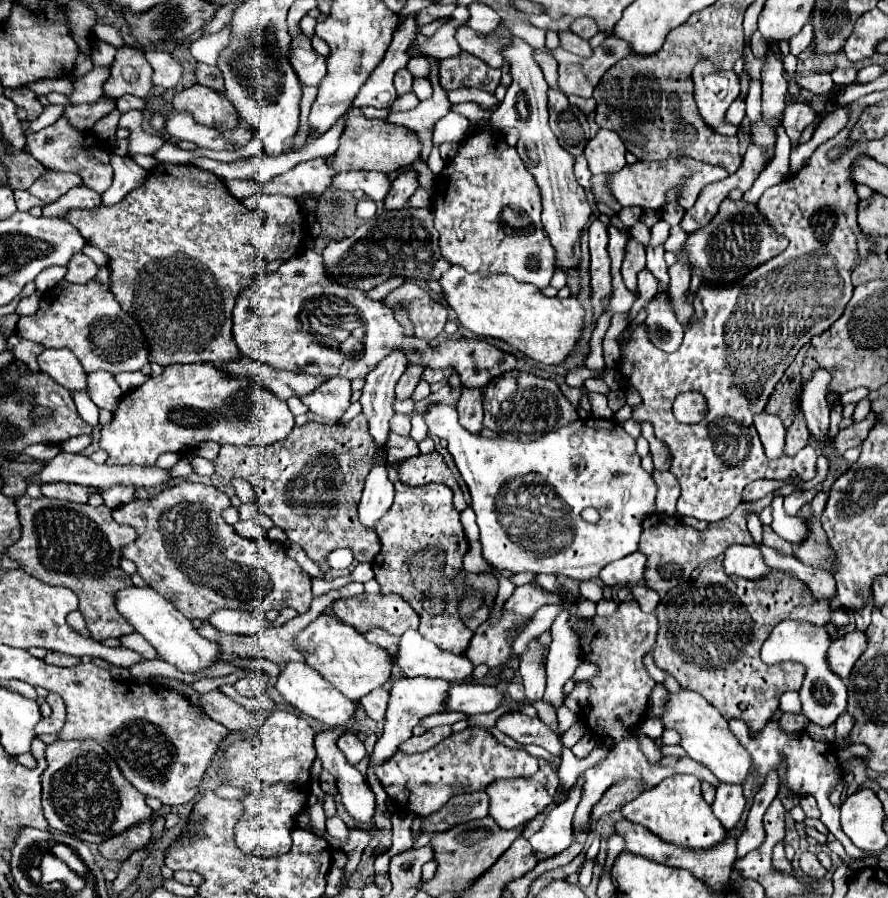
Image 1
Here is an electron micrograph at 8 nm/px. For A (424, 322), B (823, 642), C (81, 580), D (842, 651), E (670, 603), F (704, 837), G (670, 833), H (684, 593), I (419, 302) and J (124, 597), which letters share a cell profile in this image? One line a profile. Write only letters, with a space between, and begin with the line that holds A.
A I
B
C
D
E H
F G
J

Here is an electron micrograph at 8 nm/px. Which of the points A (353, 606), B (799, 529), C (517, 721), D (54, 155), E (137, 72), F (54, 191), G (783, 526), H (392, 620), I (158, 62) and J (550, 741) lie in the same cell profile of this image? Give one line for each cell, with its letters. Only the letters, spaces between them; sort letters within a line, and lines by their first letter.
A H
B G
C J
D
E
F
I

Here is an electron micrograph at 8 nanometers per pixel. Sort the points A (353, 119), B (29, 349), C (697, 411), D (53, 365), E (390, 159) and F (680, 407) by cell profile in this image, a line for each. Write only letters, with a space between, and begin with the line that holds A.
A E
B
C F
D

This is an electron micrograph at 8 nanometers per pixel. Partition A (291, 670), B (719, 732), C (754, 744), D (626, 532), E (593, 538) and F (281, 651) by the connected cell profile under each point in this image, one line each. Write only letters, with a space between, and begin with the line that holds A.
A
B
C
D E
F

